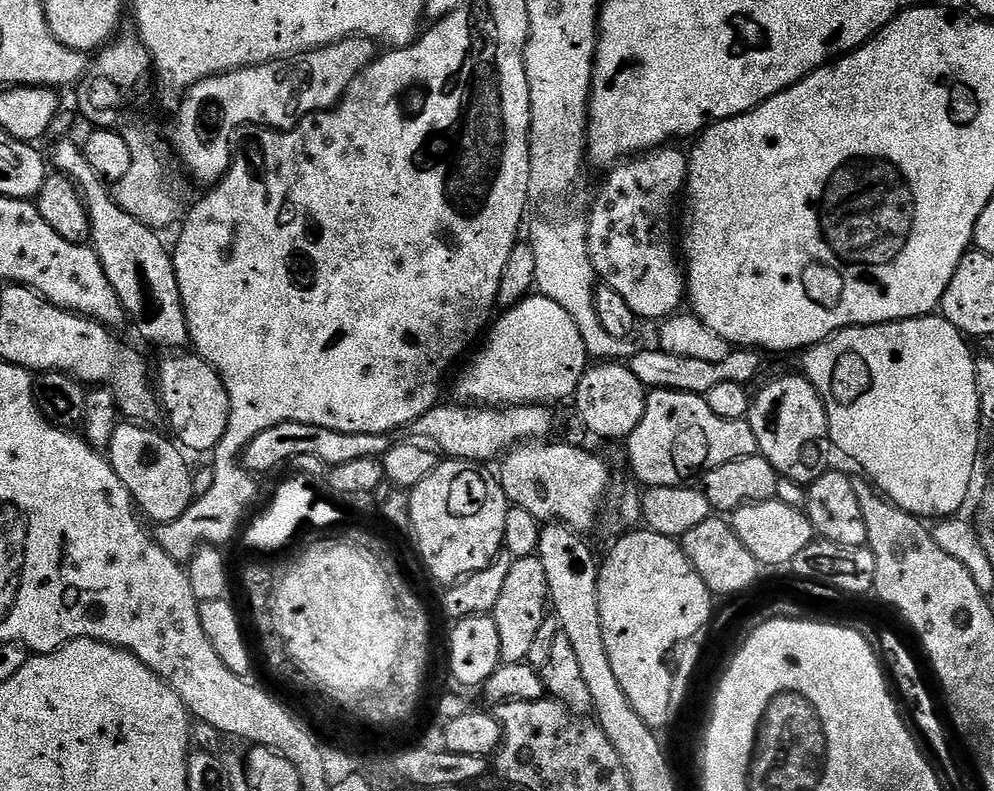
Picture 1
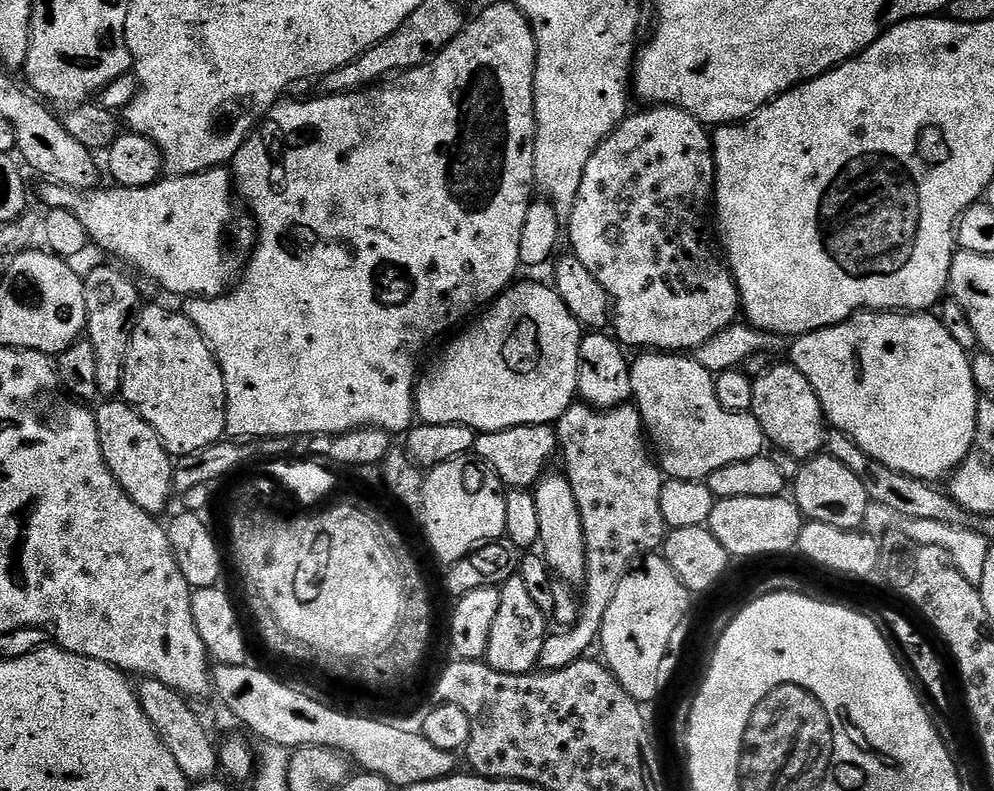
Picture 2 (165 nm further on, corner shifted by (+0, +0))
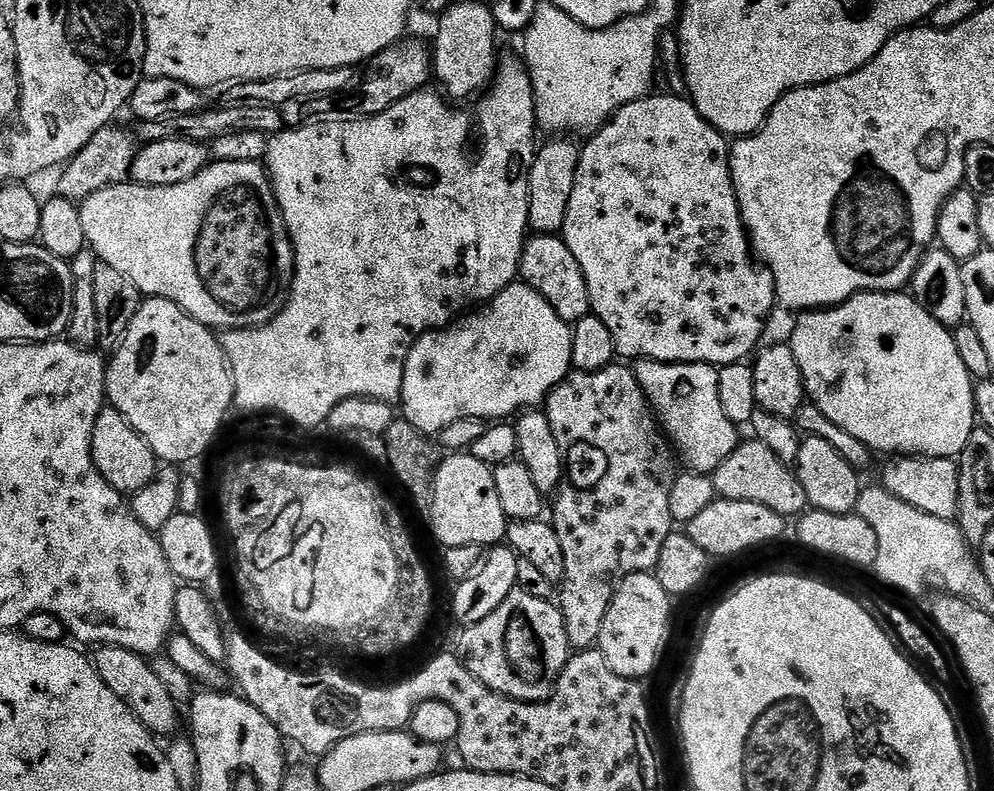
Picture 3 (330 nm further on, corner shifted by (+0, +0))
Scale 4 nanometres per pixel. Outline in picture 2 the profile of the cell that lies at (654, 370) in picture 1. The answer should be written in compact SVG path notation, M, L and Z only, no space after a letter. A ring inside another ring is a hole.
M865 310L857 312L855 316L843 320L840 324L823 328L817 332L807 332L805 336L797 336L791 341L791 344L792 357L790 357L790 363L802 374L802 378L806 378L806 382L810 382L814 394L818 394L827 423L835 431L845 432L847 436L852 437L853 442L865 454L886 466L890 466L890 470L913 476L919 480L940 482L940 479L943 481L945 477L955 472L960 467L960 463L973 451L976 442L976 401L978 393L972 377L972 362L969 353L964 352L962 346L958 346L958 342L954 342L954 338L950 338L950 334L946 334L946 326L942 326L942 322L935 315L901 315L899 312Z

